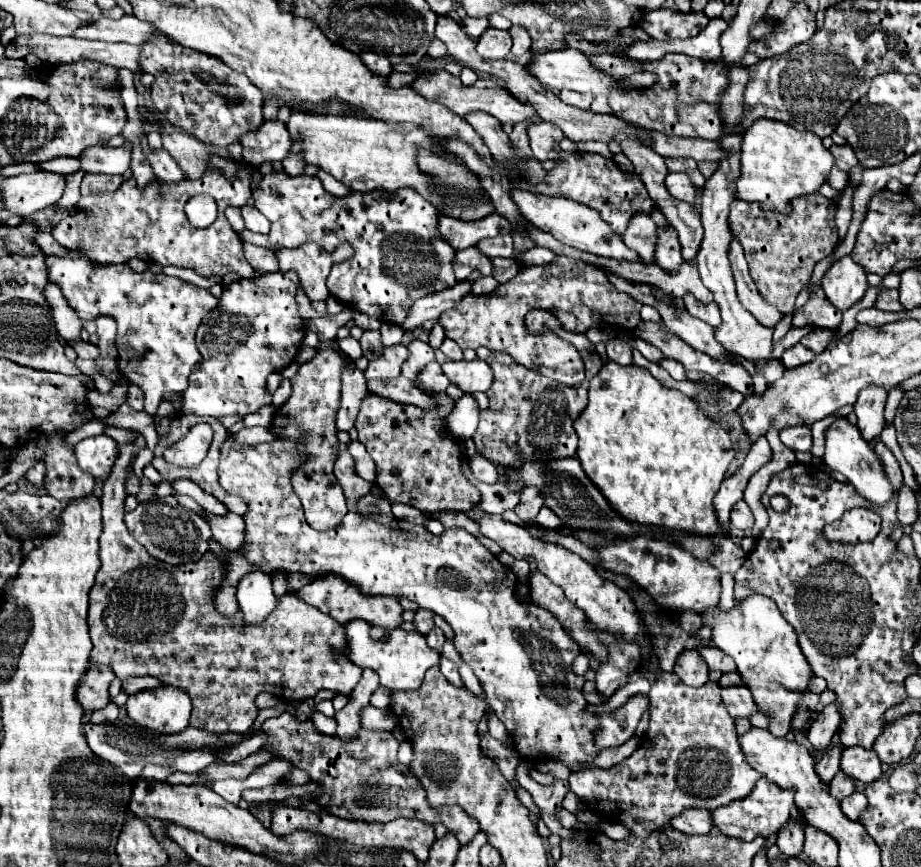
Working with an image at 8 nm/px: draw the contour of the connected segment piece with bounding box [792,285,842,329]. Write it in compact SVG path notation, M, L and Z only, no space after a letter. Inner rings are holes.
M810 285L810 301L793 314L792 326L803 328L807 324L818 325L824 329L838 327L842 321L842 313L826 301L826 295L820 285Z

